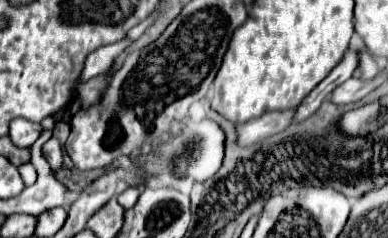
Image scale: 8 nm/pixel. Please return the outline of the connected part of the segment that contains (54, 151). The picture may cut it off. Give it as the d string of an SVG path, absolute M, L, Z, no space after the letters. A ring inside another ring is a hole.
M51 137L51 139L43 145L43 155L45 155L45 159L49 161L49 165L51 165L51 169L53 169L55 173L63 169L63 151L61 151L61 145L59 145L59 141L57 141L55 137Z

